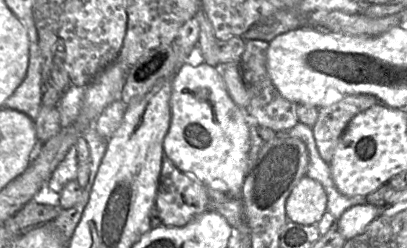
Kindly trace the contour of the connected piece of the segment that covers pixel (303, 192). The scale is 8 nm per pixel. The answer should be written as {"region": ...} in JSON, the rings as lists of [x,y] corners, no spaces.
{"region":[[[309,176],[302,177],[286,201],[288,221],[317,225],[327,212],[327,194],[322,184]]]}

